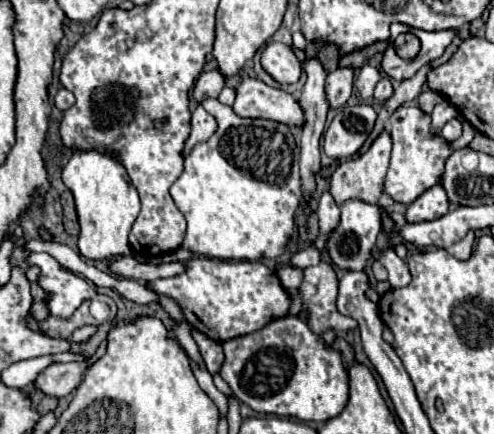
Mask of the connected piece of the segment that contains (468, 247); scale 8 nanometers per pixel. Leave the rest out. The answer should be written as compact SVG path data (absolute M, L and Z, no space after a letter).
M469 232L469 236L465 236L465 240L453 244L453 248L449 248L449 254L455 256L457 260L469 260L475 248L475 234Z

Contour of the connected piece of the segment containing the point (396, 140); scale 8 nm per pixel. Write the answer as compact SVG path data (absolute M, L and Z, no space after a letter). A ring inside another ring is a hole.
M401 106L389 118L389 134L393 140L393 154L389 172L385 176L385 192L395 202L411 204L425 190L439 184L445 170L445 160L453 150L465 148L473 140L475 128L469 122L463 122L463 136L455 142L447 142L431 130L431 116L423 114L417 106Z

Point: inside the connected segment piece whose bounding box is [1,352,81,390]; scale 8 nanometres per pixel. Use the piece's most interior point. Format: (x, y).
(19, 375)

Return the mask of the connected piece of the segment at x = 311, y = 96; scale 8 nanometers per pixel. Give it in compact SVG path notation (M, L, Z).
M305 60L305 72L307 72L307 82L303 90L299 92L299 106L303 108L305 114L305 126L303 126L303 136L301 136L301 180L303 180L303 206L309 204L311 194L315 192L315 174L321 170L321 136L325 131L328 107L325 102L325 70L319 60Z

